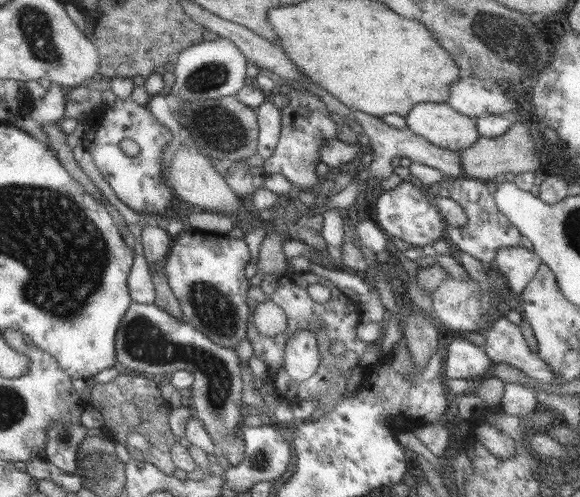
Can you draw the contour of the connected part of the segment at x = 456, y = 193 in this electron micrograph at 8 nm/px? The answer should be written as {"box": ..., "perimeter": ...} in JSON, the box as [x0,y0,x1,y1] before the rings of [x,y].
{"box":[444,178,521,265],"perimeter":[[[456,178],[447,190],[448,197],[458,202],[466,217],[466,224],[462,227],[446,226],[444,239],[453,245],[455,250],[462,251],[486,265],[491,265],[498,249],[520,245],[521,234],[504,215],[500,214],[500,211],[497,211],[492,194],[488,192],[481,180]]]}

